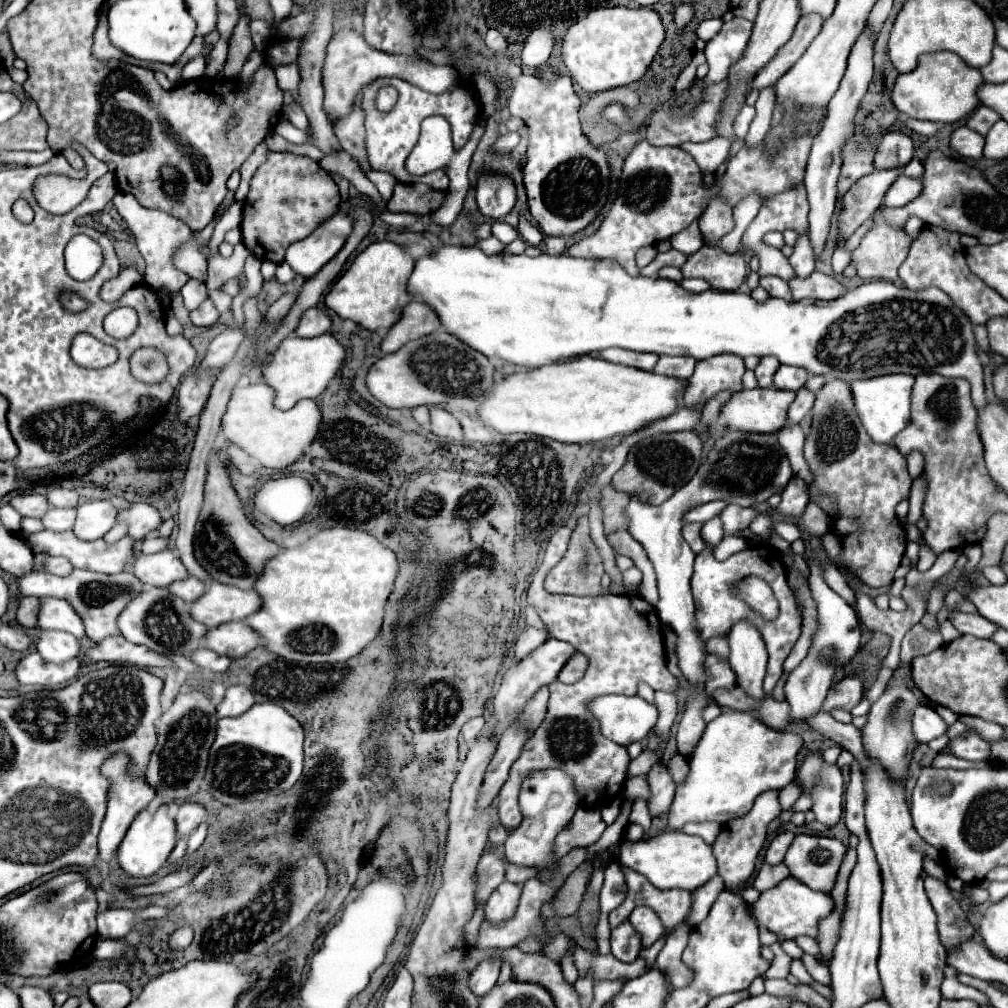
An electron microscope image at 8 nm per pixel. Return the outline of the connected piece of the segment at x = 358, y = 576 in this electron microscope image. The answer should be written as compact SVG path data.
M350 528L322 530L300 546L280 550L266 562L266 570L262 570L258 582L254 582L254 590L258 590L262 598L262 610L250 614L244 622L258 632L264 640L264 648L290 662L344 662L362 652L380 632L384 602L392 592L396 574L396 554L390 548L384 548L374 536Z

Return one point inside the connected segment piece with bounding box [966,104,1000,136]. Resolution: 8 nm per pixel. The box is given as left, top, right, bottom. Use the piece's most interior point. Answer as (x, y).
(983, 118)

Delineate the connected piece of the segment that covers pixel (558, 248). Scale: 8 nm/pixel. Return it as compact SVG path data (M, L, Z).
M546 236L544 242L546 242L546 254L550 254L550 256L560 256L566 250L566 240L564 238Z

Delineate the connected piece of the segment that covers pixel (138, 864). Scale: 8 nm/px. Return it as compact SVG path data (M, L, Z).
M158 806L156 812L148 808L142 810L134 822L130 824L124 840L118 846L118 864L130 876L152 876L156 874L168 860L170 852L174 850L178 830L174 830L174 818L168 814L168 806Z

